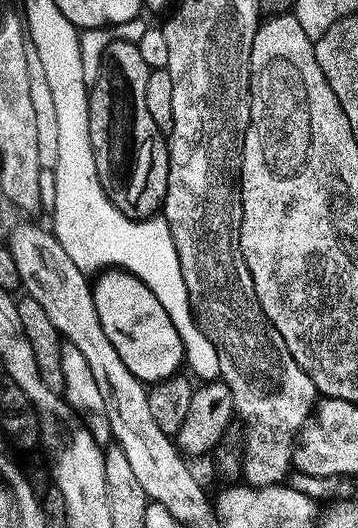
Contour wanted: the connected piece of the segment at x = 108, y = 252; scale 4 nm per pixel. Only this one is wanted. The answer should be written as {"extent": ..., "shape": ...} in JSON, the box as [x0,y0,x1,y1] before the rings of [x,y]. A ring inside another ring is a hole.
{"extent":[50,144,222,383],"shape":[[[92,144],[86,152],[58,152],[58,166],[54,171],[56,201],[50,212],[51,227],[58,242],[62,242],[62,250],[74,258],[74,266],[86,274],[119,270],[139,278],[155,294],[158,302],[162,302],[162,310],[170,314],[170,322],[174,322],[174,330],[178,330],[184,343],[187,371],[197,381],[217,383],[222,370],[218,363],[218,350],[214,350],[214,342],[206,338],[192,312],[186,278],[182,278],[182,262],[178,258],[170,226],[163,218],[131,220],[116,209],[114,202],[110,202],[102,190]]]}

